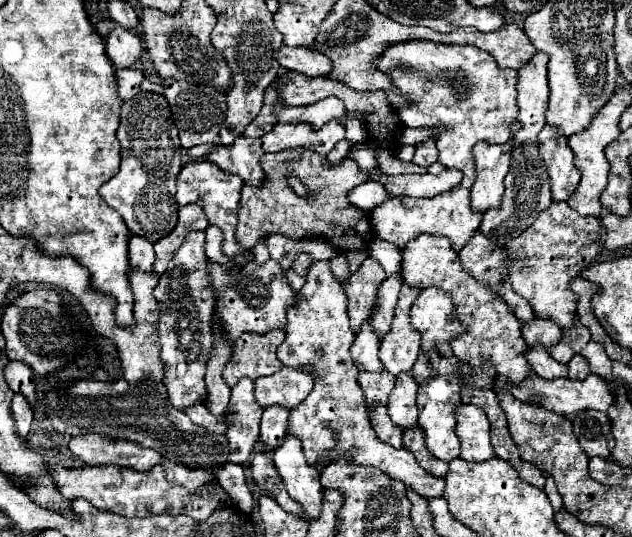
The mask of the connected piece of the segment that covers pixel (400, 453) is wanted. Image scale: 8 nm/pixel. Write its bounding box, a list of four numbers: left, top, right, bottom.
[278,262,444,498]

